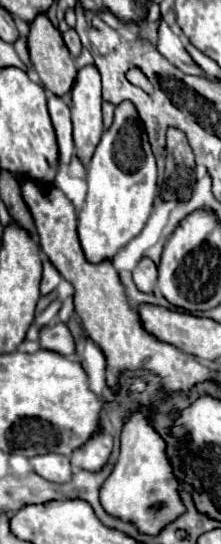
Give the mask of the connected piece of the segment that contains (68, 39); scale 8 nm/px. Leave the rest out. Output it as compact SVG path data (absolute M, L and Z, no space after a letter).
M68 29L66 33L62 33L62 37L64 37L64 43L66 43L70 55L76 59L76 57L80 55L80 51L82 51L82 45L80 45L80 39L78 39L78 33L76 33L74 29Z

